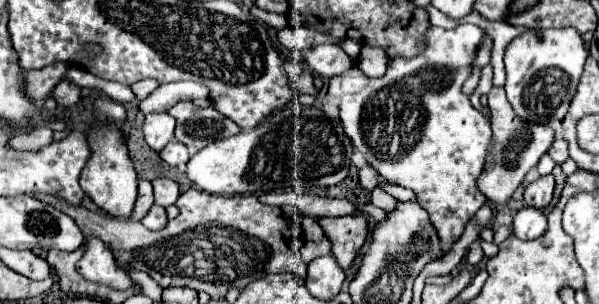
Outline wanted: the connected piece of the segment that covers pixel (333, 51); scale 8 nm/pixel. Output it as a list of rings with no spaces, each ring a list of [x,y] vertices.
[[[321,44],[303,52],[293,52],[293,58],[297,62],[301,62],[305,58],[307,66],[313,70],[313,74],[321,76],[321,78],[333,78],[337,74],[343,74],[345,70],[349,70],[353,64],[357,64],[355,58],[351,58],[349,54],[345,54],[345,50],[337,44]]]

